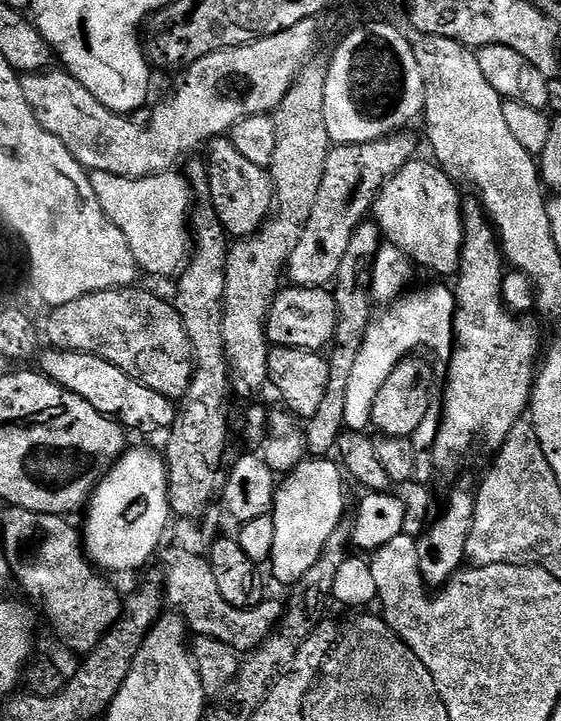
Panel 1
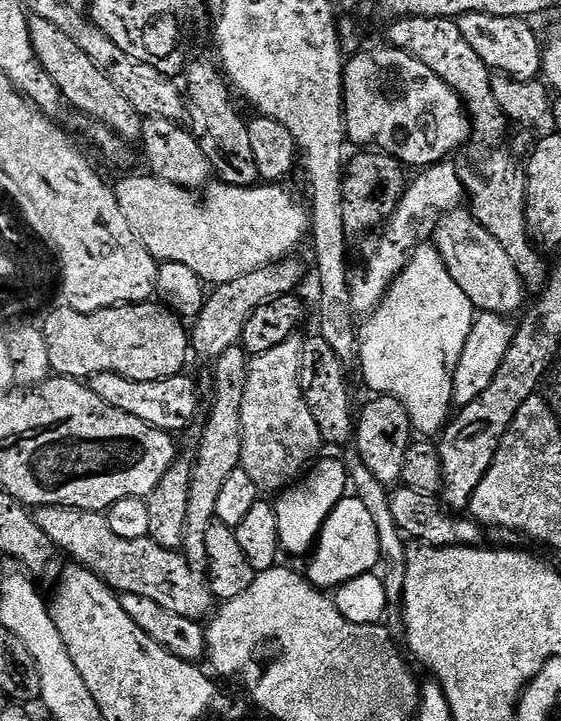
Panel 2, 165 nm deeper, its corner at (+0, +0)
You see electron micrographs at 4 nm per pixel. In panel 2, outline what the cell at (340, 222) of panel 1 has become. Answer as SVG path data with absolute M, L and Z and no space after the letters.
M295 258L285 259L259 268L250 274L242 274L242 278L234 278L234 282L213 287L207 293L201 312L194 319L190 328L190 348L202 359L215 362L226 350L237 347L242 338L242 330L246 326L246 318L258 310L273 296L286 296L297 291L296 287L304 280L304 268Z

